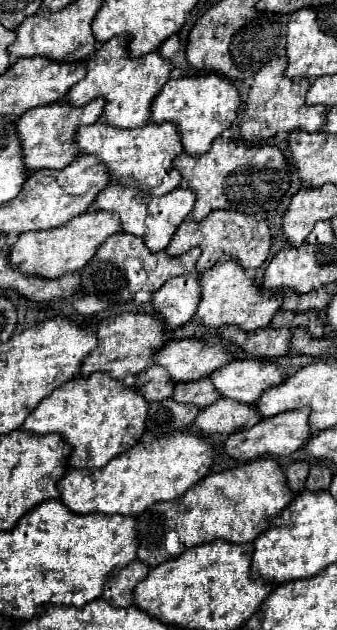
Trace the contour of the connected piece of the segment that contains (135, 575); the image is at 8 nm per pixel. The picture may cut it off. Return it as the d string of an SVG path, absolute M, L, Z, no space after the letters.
M140 561L128 563L116 575L112 575L102 591L102 599L106 599L112 607L128 607L132 605L132 589L138 581L148 575L148 567Z

